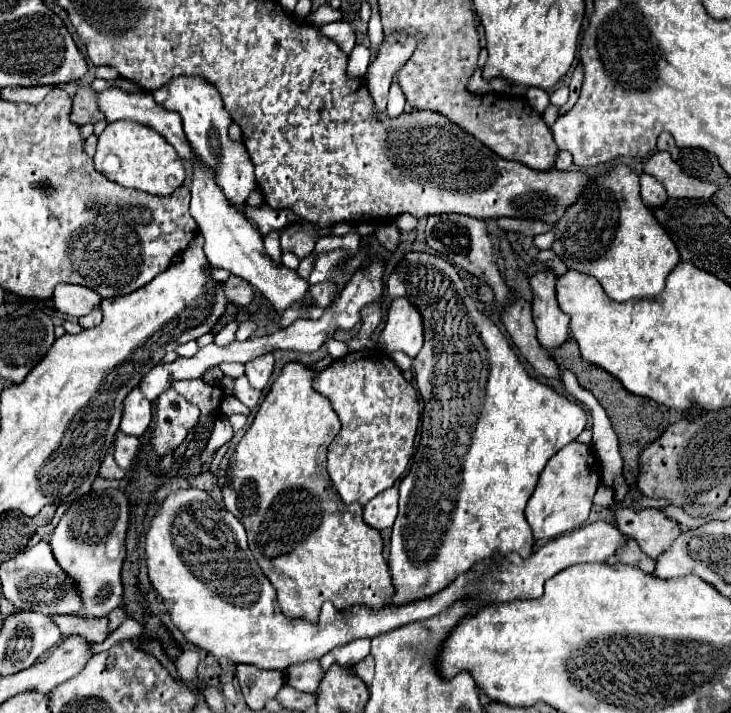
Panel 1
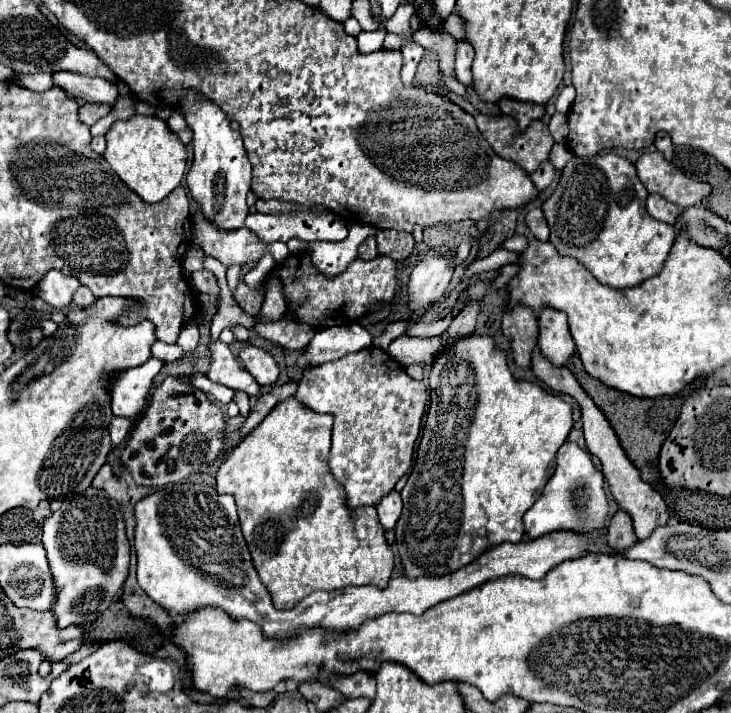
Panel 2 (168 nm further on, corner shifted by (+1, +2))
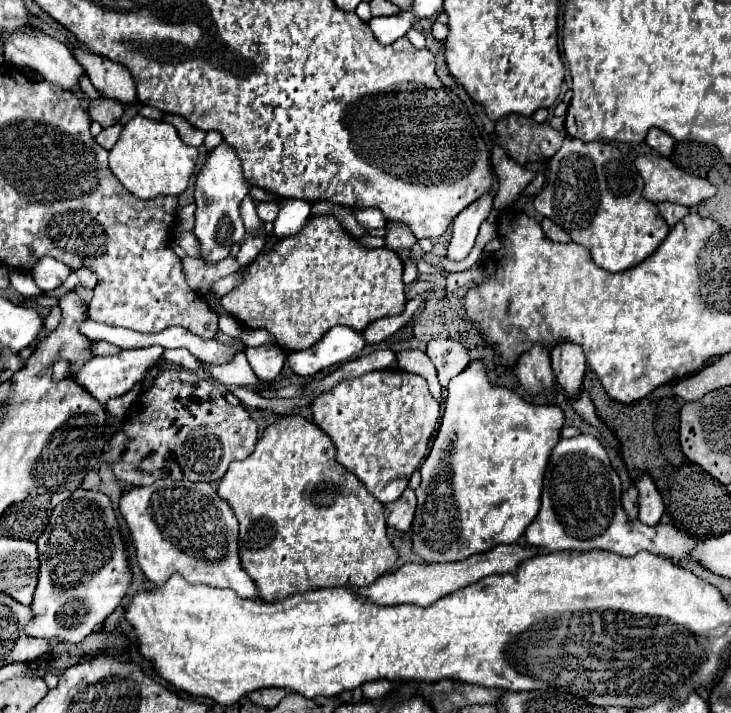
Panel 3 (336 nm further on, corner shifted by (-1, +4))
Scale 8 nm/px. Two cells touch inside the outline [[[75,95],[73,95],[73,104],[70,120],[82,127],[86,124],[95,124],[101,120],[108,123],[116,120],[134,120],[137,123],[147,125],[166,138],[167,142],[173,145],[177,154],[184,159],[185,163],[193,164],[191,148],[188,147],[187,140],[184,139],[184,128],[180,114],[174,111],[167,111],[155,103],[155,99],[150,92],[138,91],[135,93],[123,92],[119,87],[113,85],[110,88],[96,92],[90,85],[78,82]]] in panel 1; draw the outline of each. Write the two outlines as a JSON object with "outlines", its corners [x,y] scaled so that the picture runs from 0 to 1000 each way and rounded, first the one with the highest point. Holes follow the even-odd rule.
{"outlines":[[[[107,115],[104,122],[103,133],[98,136],[97,171],[112,178],[145,168],[131,146],[131,128],[123,119],[111,115]]],[[[155,119],[150,123],[141,125],[138,129],[131,129],[131,146],[148,173],[157,171],[159,168],[183,168],[187,173],[201,175],[218,184],[218,188],[237,203],[237,208],[252,223],[253,229],[264,230],[261,208],[257,206],[256,196],[252,195],[252,180],[246,160],[218,150],[205,129],[189,128],[175,130]]]]}

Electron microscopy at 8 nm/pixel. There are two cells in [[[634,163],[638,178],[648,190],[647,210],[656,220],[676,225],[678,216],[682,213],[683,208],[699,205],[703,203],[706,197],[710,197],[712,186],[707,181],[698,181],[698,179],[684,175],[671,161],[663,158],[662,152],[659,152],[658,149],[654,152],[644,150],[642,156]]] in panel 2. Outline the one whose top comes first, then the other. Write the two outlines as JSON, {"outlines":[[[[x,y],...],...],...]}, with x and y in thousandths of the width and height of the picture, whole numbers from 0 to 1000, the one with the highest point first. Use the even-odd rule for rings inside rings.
{"outlines":[[[[900,209],[895,213],[881,210],[867,229],[873,250],[886,271],[900,272],[932,293],[956,288],[971,276],[974,261],[967,254],[936,245],[918,226],[907,222]]],[[[886,271],[884,289],[888,300],[897,309],[912,311],[914,314],[925,316],[929,300],[933,293],[915,283],[911,278],[895,271]]]]}

